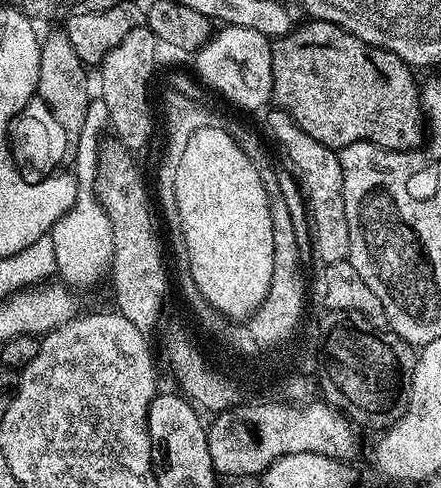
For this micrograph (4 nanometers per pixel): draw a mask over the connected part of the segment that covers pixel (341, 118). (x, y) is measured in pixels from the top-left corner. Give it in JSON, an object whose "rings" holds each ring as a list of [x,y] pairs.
{"rings":[[[315,18],[294,26],[293,30],[277,39],[272,48],[272,102],[288,111],[299,129],[309,133],[315,141],[334,149],[352,143],[373,143],[388,151],[416,151],[424,142],[425,117],[419,83],[413,80],[414,72],[409,64],[395,53],[382,47],[373,47],[334,23]]]}

